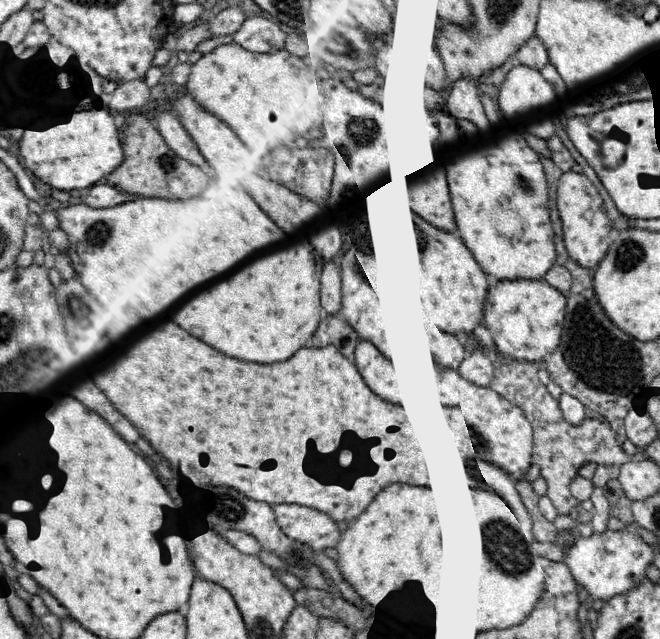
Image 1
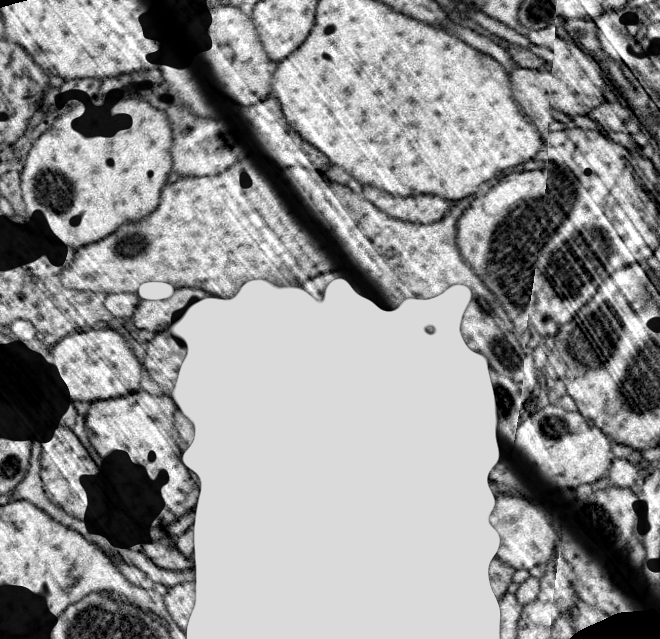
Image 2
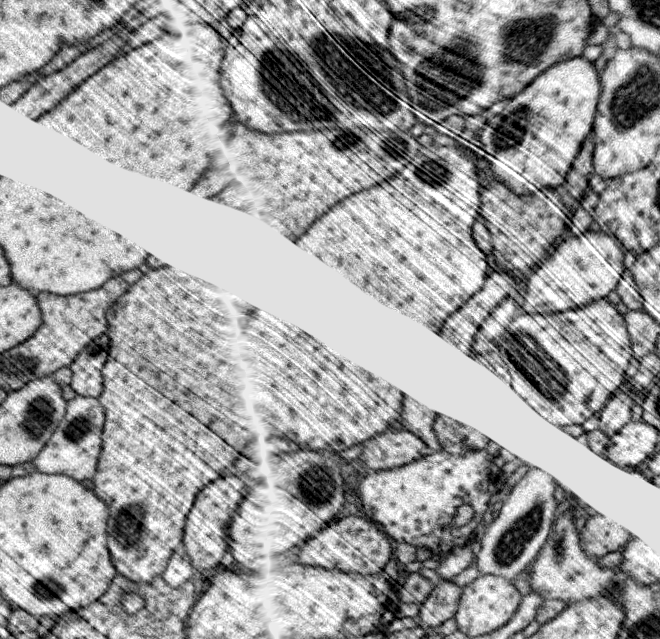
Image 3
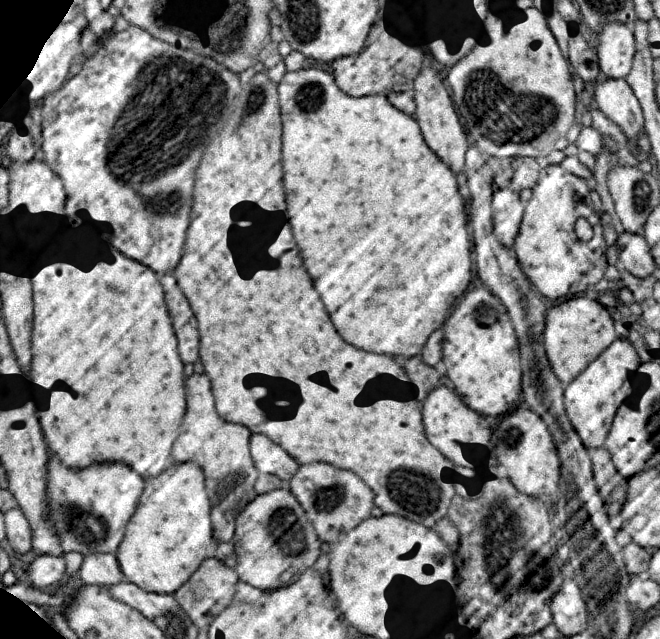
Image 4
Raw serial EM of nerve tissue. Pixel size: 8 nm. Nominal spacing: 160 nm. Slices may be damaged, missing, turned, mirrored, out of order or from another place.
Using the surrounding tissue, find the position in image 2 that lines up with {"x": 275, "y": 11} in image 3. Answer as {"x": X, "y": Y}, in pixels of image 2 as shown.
{"x": 595, "y": 155}

